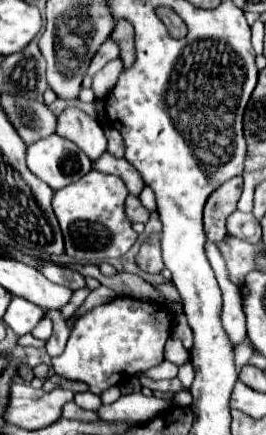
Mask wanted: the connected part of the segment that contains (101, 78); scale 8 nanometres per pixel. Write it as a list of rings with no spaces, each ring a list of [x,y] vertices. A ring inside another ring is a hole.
[[[113,59],[99,73],[93,75],[93,91],[97,97],[105,97],[109,93],[109,89],[117,83],[121,69],[123,69],[121,59]]]

